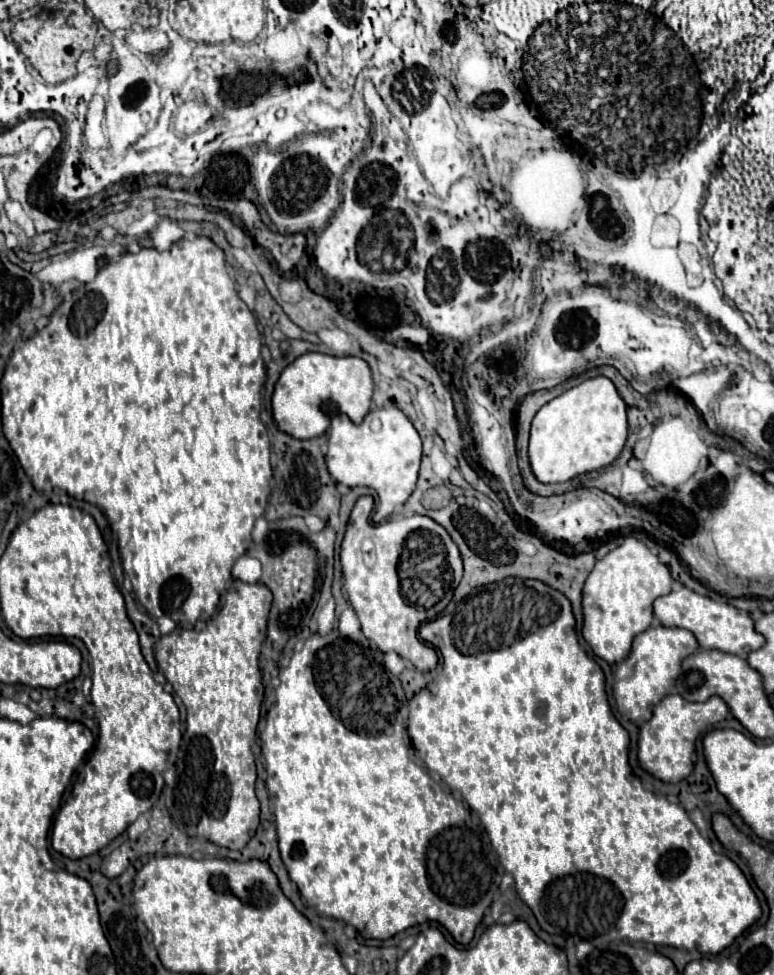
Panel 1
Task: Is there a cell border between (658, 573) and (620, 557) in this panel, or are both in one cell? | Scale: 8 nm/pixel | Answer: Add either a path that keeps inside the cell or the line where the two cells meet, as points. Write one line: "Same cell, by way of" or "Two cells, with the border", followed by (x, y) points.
Same cell, by way of (640, 561)

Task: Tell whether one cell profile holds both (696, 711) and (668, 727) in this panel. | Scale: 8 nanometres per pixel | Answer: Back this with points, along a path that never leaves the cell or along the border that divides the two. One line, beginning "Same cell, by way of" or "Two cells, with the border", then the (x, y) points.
Same cell, by way of (686, 711)

